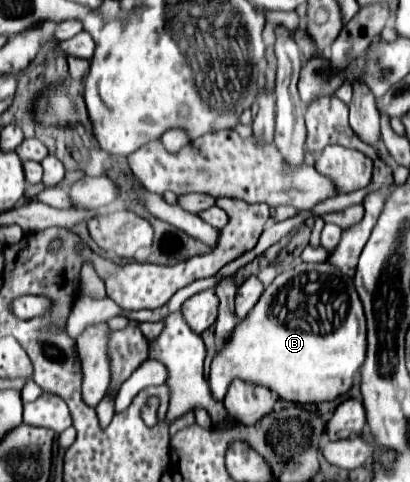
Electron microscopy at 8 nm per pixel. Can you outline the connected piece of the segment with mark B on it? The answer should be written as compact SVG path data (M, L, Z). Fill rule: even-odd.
M299 263L293 269L283 271L263 291L255 309L251 309L245 321L239 321L229 333L227 341L217 349L209 385L215 399L223 399L231 381L243 379L253 385L263 385L275 391L283 401L291 403L323 403L333 401L353 385L353 375L365 359L365 315L353 279L343 275L331 263Z

